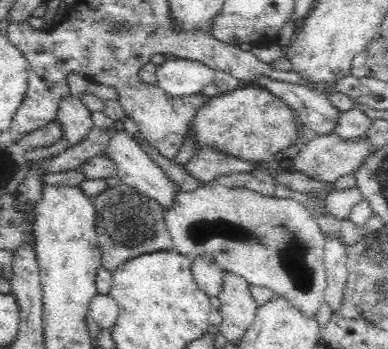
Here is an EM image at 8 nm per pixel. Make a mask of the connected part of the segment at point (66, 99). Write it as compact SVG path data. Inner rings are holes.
M70 93L60 98L55 121L62 126L60 130L64 138L75 148L79 148L80 142L84 141L88 133L94 129L91 111Z

